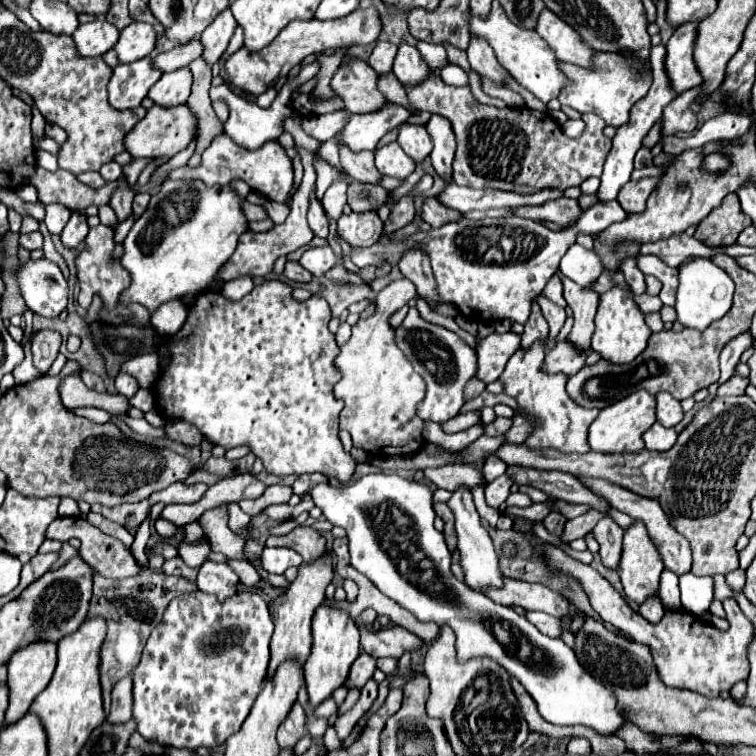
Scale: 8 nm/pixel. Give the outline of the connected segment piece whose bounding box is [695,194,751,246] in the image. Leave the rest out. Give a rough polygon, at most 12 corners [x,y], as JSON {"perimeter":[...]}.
{"perimeter":[[727,194],[699,226],[707,246],[733,244],[751,220]]}

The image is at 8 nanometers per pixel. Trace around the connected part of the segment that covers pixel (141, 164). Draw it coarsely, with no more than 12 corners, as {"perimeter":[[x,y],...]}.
{"perimeter":[[133,160],[123,166],[123,176],[129,184],[135,184],[153,160]]}

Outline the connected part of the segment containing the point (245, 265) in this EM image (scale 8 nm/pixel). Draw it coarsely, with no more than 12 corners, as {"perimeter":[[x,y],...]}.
{"perimeter":[[299,148],[305,176],[291,214],[265,234],[247,230],[221,278],[267,276],[279,256],[315,234],[305,212],[315,186],[313,152]]}

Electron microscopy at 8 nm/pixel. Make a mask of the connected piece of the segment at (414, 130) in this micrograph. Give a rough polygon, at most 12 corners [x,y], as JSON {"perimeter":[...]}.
{"perimeter":[[401,124],[397,142],[415,162],[429,156],[423,124]]}

